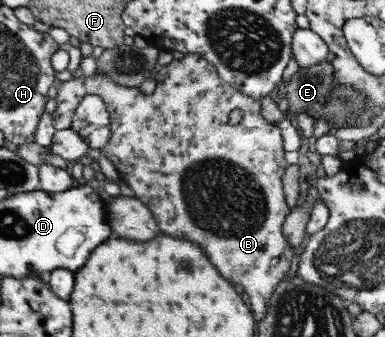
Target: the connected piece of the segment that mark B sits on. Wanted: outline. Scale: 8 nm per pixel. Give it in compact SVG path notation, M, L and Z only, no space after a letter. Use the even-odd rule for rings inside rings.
M187 53L184 54L182 59L171 60L168 64L160 67L155 82L155 90L151 95L143 95L135 87L123 87L115 84L115 82L113 82L111 78L107 78L105 74L94 74L92 76L82 75L78 78L64 76L61 78L61 83L57 88L57 97L55 97L57 108L55 112L51 114L54 127L56 131L69 128L72 123L72 113L81 102L81 99L85 95L97 95L105 105L110 122L109 141L105 143L106 147L99 149L102 154L101 157L107 158L107 160L113 164L113 167L119 175L119 179L133 191L133 197L147 206L149 212L153 214L157 226L165 235L169 235L169 237L173 237L173 239L185 239L185 241L191 241L191 243L199 245L201 251L205 251L209 263L213 263L213 267L219 271L219 275L221 275L223 279L227 279L227 281L233 283L233 285L241 285L243 291L247 293L250 299L249 307L251 307L251 309L249 309L249 311L251 311L253 321L259 321L263 318L267 302L271 297L271 293L273 293L274 287L277 287L277 283L286 277L285 273L287 273L289 265L291 265L291 259L293 259L293 255L296 255L295 249L291 248L291 244L287 242L287 239L282 233L284 217L291 209L287 207L282 191L281 177L285 172L287 164L284 161L280 130L275 123L268 123L265 119L260 117L259 101L254 101L242 95L241 92L234 91L230 86L227 86L227 83L223 83L216 74L213 65L205 61L205 59L201 59L201 55ZM234 109L240 110L241 121L239 121L237 125L228 125L228 115L230 111Z

